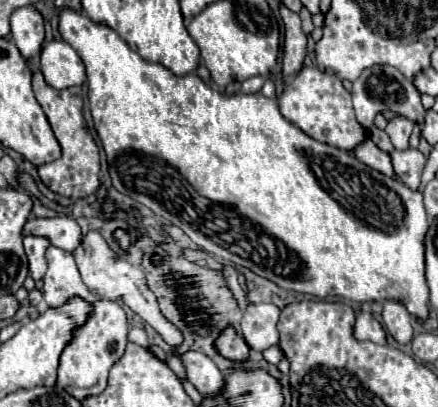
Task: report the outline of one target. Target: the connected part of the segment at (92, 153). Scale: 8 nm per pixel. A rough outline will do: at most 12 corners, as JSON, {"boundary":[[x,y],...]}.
{"boundary":[[41,73],[33,93],[61,145],[39,167],[59,195],[99,189],[99,149],[83,119],[81,87],[53,89]]}

